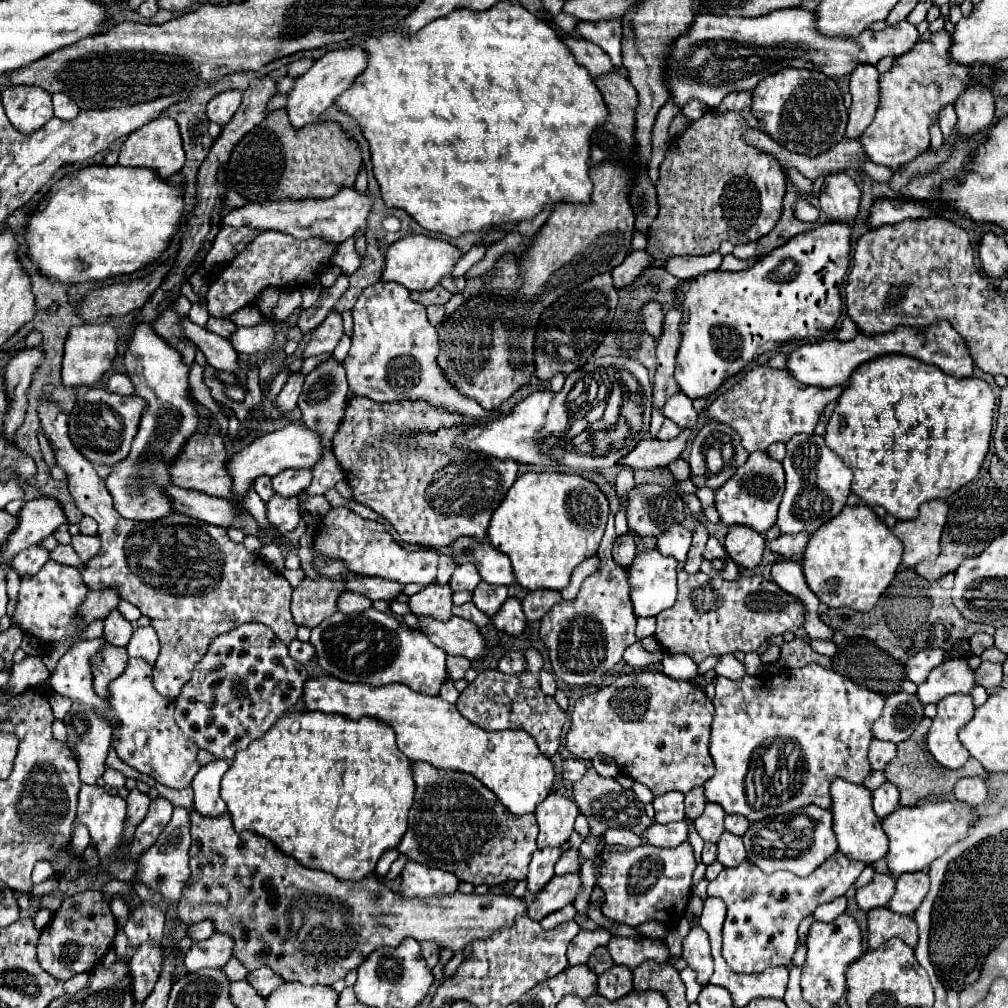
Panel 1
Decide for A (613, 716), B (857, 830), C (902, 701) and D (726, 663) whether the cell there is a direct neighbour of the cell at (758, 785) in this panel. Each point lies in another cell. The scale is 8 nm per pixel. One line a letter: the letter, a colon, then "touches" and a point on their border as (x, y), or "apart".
A: touches (708, 745)
B: touches (843, 779)
C: touches (877, 719)
D: touches (731, 678)

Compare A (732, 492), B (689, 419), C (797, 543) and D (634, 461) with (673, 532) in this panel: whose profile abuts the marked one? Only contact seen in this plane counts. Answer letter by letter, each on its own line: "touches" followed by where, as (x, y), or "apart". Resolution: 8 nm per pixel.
A: apart
B: apart
C: apart
D: apart

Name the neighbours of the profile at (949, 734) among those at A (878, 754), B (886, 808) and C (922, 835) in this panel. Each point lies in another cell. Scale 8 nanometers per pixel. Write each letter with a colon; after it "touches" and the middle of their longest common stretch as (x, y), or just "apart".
A: apart
B: apart
C: apart

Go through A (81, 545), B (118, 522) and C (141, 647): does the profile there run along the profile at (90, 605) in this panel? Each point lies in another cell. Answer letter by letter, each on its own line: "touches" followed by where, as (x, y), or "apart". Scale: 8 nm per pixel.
A: apart
B: touches (108, 587)
C: apart

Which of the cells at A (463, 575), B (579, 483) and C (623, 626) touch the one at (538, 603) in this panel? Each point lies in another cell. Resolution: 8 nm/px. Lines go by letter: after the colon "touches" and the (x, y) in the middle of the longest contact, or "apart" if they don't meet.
A: apart
B: touches (545, 588)
C: touches (550, 609)

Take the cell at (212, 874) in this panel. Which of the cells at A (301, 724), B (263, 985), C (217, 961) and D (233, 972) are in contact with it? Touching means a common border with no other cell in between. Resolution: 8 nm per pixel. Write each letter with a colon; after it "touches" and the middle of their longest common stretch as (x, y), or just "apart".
A: touches (291, 855)
B: touches (272, 970)
C: touches (232, 939)
D: touches (241, 963)

